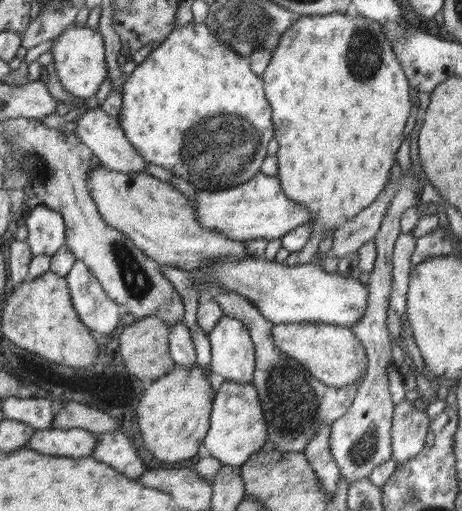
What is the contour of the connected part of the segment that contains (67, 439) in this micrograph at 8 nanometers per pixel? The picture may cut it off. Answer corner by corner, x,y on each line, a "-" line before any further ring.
81,428
37,430
27,444
27,448
31,450
51,454
51,456
67,456
67,458
91,456
95,446
97,446
97,438
91,432
85,432

